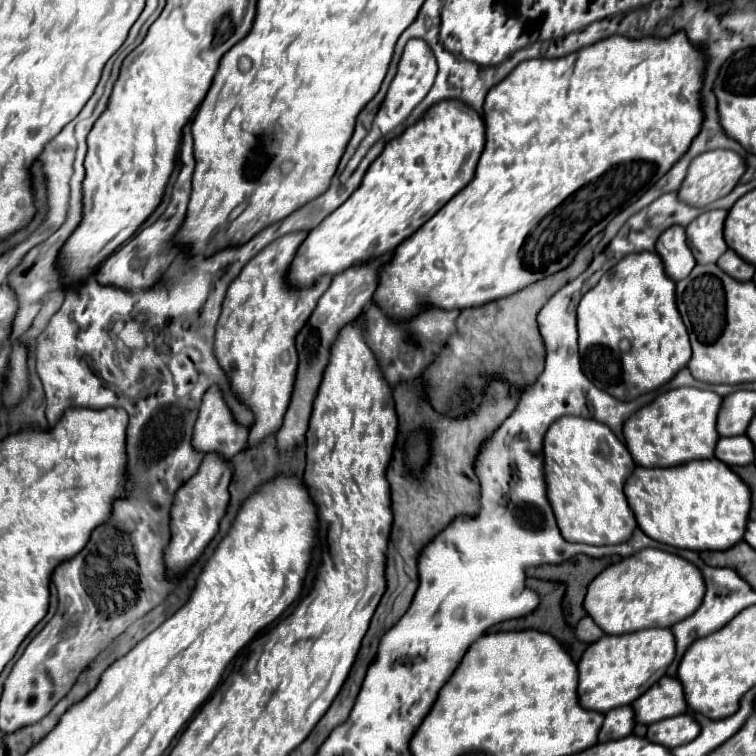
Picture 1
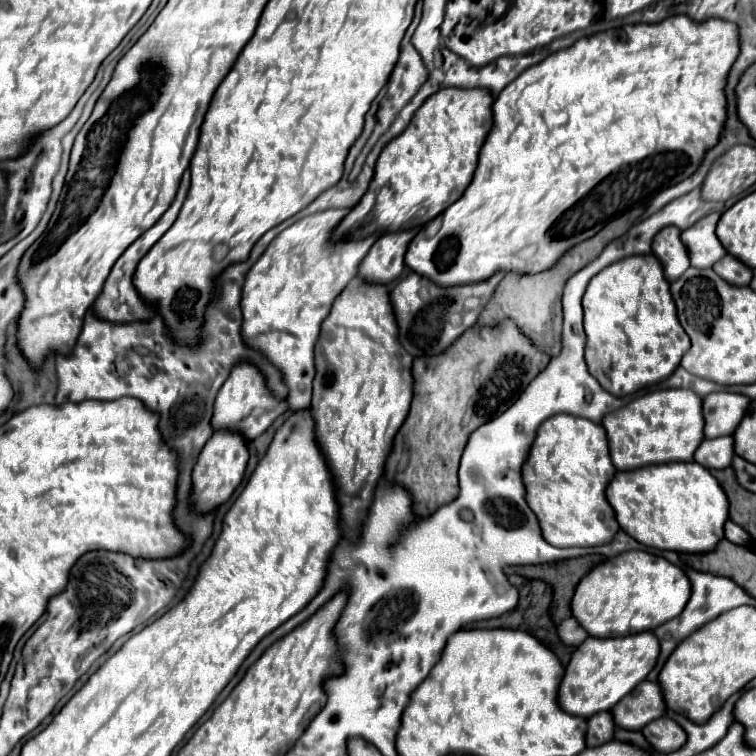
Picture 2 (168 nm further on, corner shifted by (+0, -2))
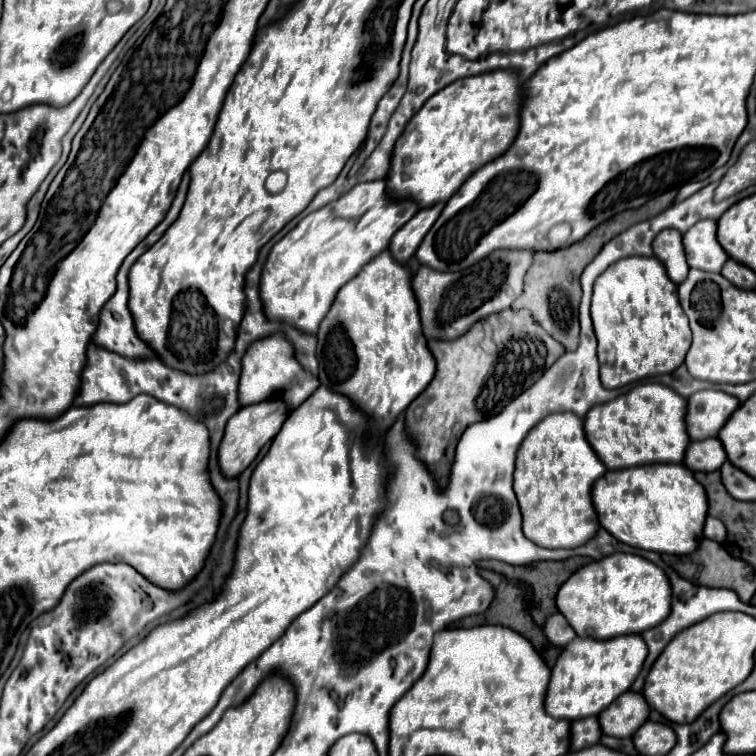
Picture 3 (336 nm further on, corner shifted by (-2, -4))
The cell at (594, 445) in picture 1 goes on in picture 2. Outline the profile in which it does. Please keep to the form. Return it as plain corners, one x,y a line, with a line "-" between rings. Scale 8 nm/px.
555,414
555,416
547,418
537,430
531,452
527,454
527,460
525,460
521,472
523,472
525,500
539,520
541,536
551,546
555,546
555,548
601,546
601,544
607,544
615,536
615,532
619,532
615,512
605,498
605,488
617,470
611,462
605,430
601,424
595,424
587,418
571,416
571,414

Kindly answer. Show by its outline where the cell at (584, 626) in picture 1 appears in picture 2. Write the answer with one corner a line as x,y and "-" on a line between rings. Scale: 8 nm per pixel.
575,618
563,620
557,626
557,634
567,646
579,646
579,642
583,642
583,638
587,638
587,632
579,626
579,622

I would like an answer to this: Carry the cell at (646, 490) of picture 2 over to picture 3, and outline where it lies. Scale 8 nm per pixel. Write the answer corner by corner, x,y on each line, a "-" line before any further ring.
649,464
649,466
635,466
627,470
613,470
607,472
597,484
593,484
593,504
599,514
601,526
611,532
617,540
643,548
653,550
659,554
693,554
697,550
699,540
703,540
703,528
709,512
709,500
705,488
695,480
695,474
685,468
685,464

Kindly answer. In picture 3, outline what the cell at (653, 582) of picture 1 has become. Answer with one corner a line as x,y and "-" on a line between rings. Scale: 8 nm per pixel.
611,554
607,558
601,558
597,562
591,562
583,568
579,568
561,588
557,594
557,608
567,618
567,622
573,626
577,636
585,638
613,638
621,634
641,634
645,628
653,628
653,624
659,624
669,616
669,576
665,570
655,566
653,562
645,560
637,554

